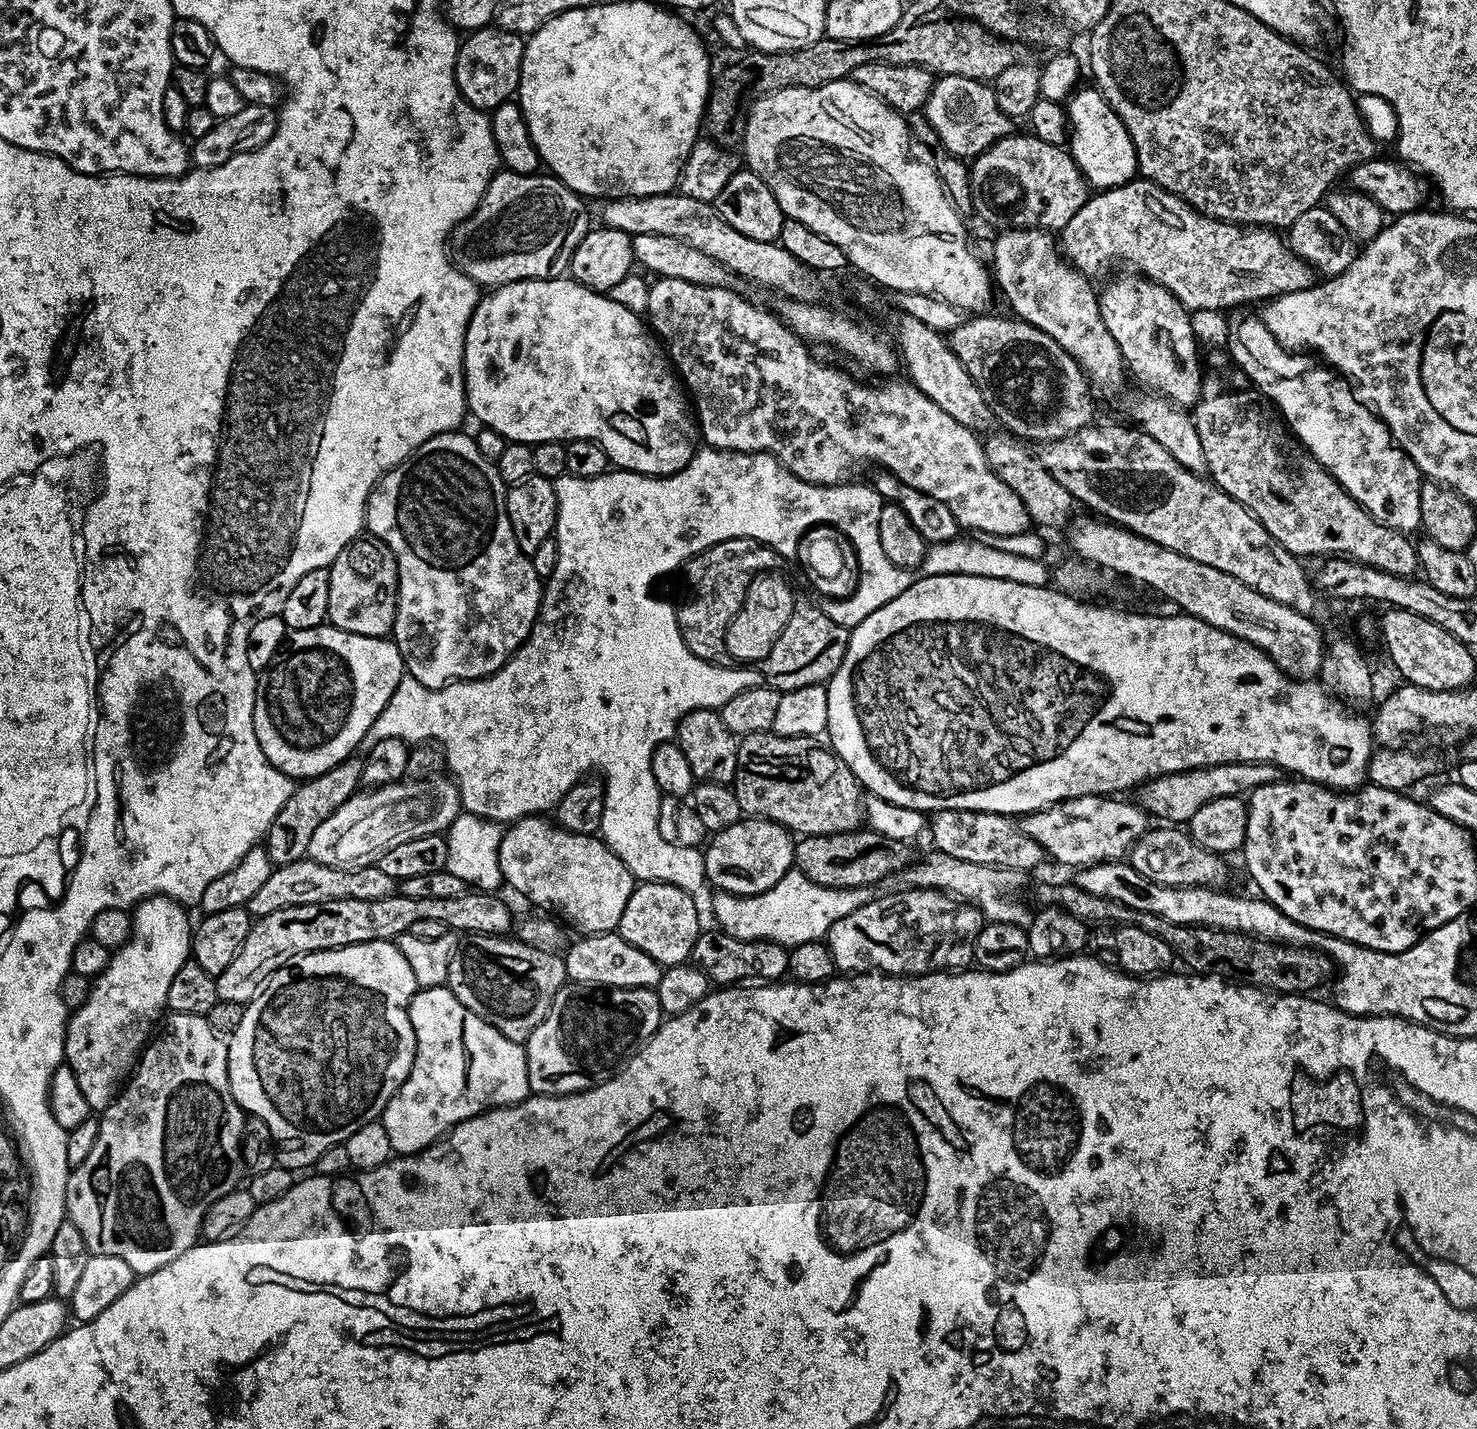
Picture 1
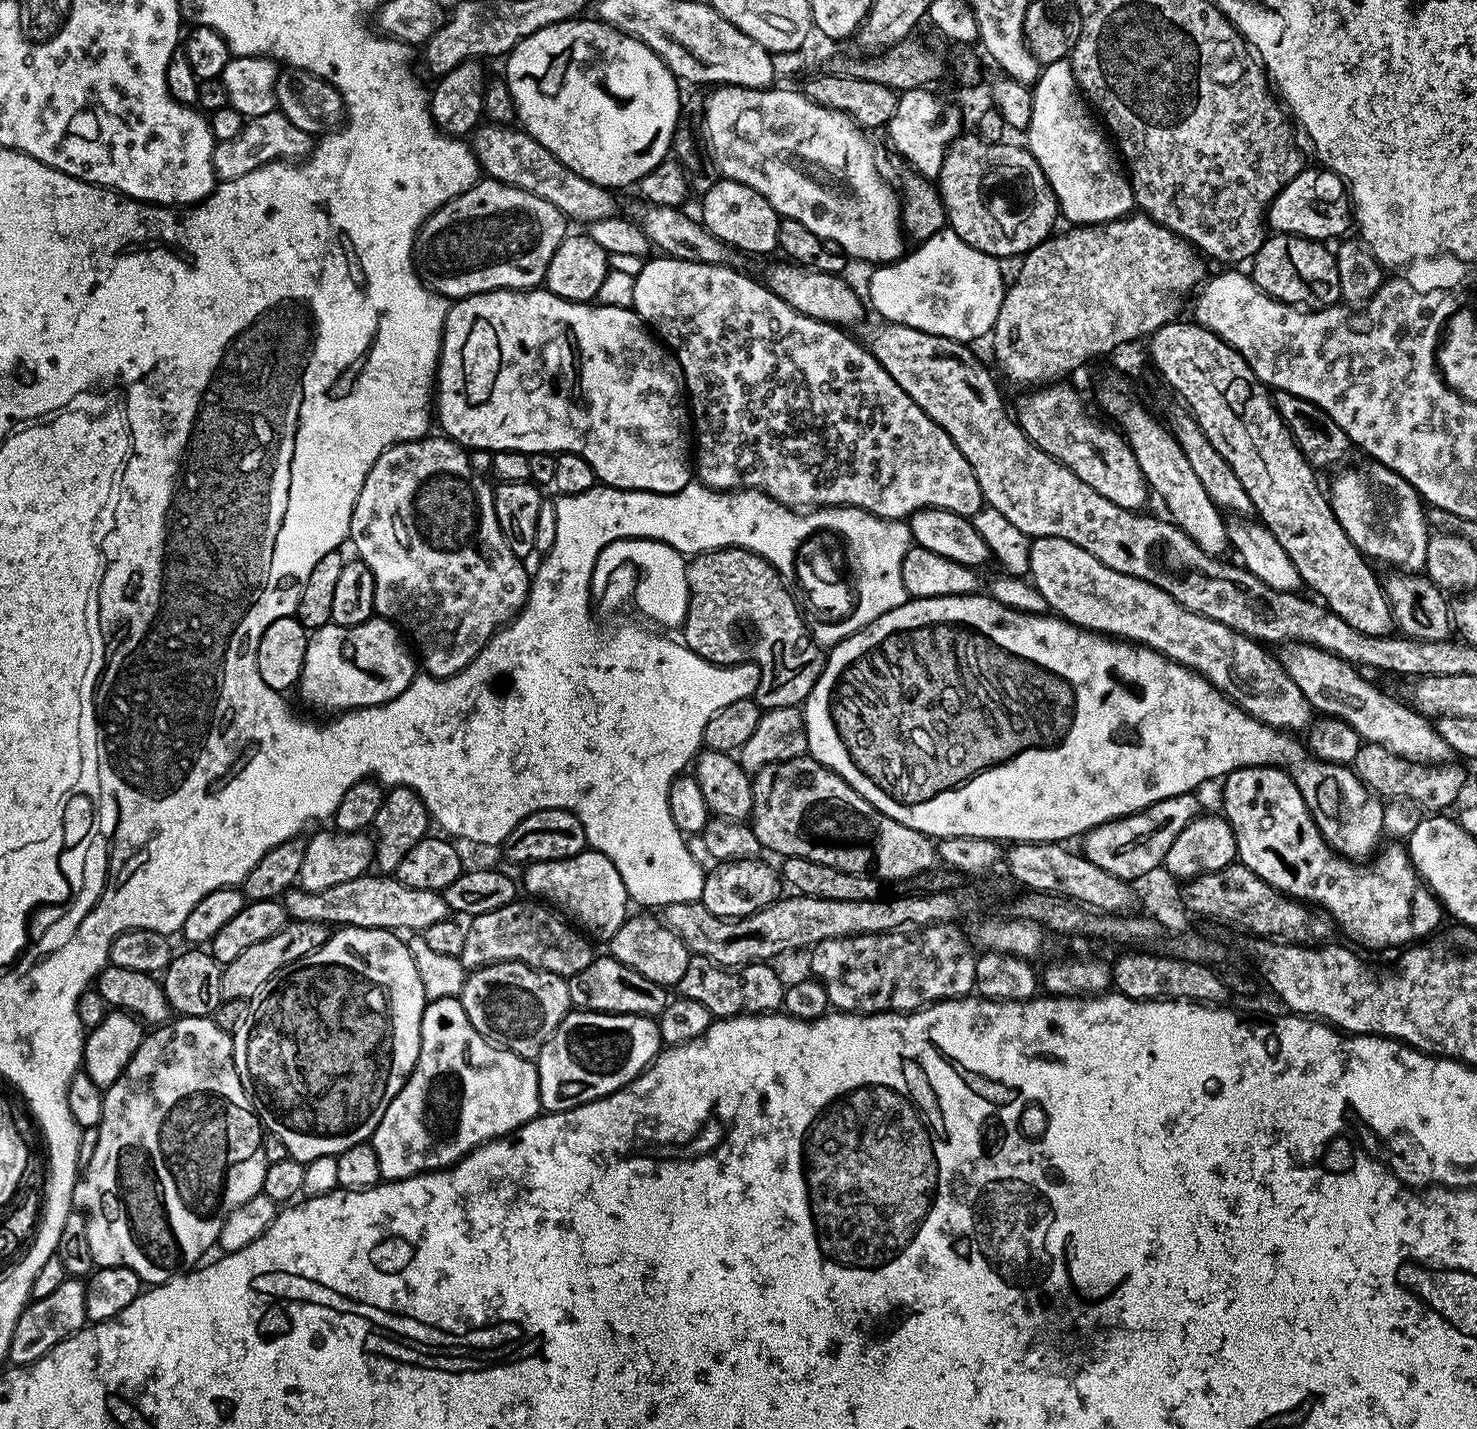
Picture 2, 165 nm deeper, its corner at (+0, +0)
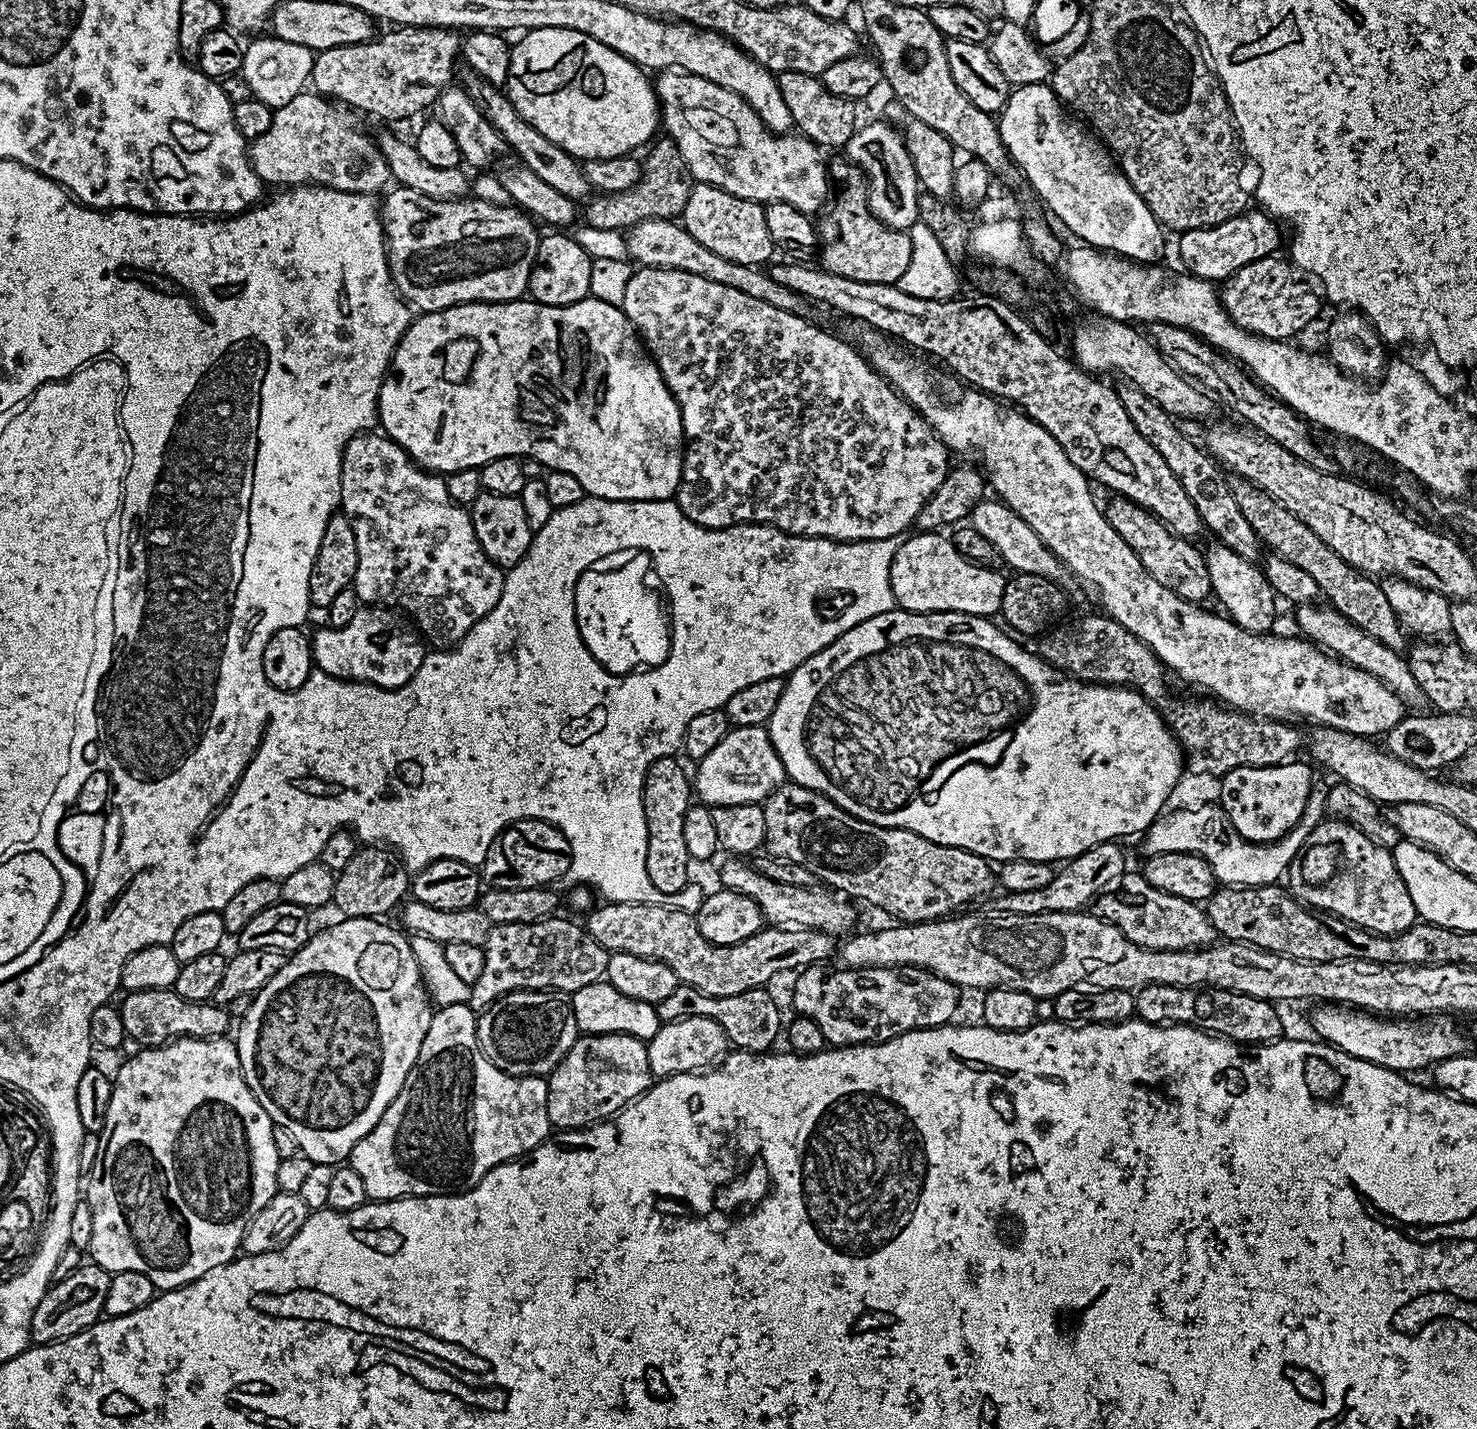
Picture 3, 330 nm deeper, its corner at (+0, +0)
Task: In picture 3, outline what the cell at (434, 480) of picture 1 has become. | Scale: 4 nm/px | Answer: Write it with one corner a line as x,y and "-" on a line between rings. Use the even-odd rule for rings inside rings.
369,430
361,435
354,436
344,448
342,474
340,475
340,508
343,515
352,521
354,538
358,542
358,570
356,571
354,587
361,605
387,606
407,614
411,623
422,633
423,639
436,650
447,650
459,644
460,640
466,638
466,634
476,623
482,618
486,618
490,614
490,610
494,610
494,606
498,606
498,602
502,598
506,572
490,558
486,558
486,554
474,532
469,509
465,505
456,504
452,501
448,493
447,479
443,475
429,472
428,469
420,467
408,457
406,450
402,450
402,446
398,446
379,431

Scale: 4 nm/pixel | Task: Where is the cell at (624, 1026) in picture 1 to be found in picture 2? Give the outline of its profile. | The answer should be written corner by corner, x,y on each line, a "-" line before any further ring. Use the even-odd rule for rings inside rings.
570,1010
534,1061
541,1109
568,1112
614,1094
643,1074
661,1051
660,1026
653,1017

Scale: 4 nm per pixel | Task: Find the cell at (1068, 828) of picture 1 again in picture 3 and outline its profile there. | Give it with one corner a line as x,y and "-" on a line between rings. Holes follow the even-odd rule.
1313,783
1300,821
1287,835
1271,844
1253,844
1251,840
1242,838
1242,834
1234,830
1234,822
1230,822
1226,810
1216,802
1200,802
1197,808
1180,808
1172,813
1169,811
1157,816
1148,831
1143,833
1143,855
1150,857
1167,852
1197,852
1206,858
1206,862
1210,862
1219,883
1229,888
1257,888
1283,881
1292,861
1303,852
1304,843
1310,834
1314,834
1314,830
1326,818
1328,790
1327,783

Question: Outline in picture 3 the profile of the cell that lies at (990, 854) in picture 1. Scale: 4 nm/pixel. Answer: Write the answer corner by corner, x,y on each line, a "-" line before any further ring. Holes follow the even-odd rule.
1125,871
1115,886
1109,888
1106,892
1100,893
1092,901
1090,911
1093,916
1098,916
1100,919
1118,926
1118,930
1122,930
1122,934
1126,934
1126,938
1130,938
1130,942
1134,942
1143,948
1150,948
1154,952
1158,950
1207,948
1217,939
1214,926
1208,920
1207,911
1197,901
1174,898
1174,894
1166,894
1162,890
1150,886
1150,882
1146,882
1146,878
1139,871

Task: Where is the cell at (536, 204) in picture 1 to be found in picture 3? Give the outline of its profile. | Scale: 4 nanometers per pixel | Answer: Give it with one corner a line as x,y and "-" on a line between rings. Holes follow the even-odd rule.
403,186
394,188
382,200
382,219
388,246
388,268
401,300
426,313
452,308
455,304
519,300
527,293
530,270
541,238
533,217
506,204
491,204
475,198
435,200
426,194
418,194
418,190

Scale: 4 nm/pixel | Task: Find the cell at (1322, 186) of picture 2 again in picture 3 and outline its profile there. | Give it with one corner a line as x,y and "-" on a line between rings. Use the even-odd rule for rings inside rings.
1245,210
1239,216
1210,228
1191,228
1188,232
1179,233
1176,252
1184,263
1183,271
1197,276
1199,280
1223,282
1242,270
1242,266
1250,266
1250,262
1277,255
1281,251
1281,225
1263,210
1252,211

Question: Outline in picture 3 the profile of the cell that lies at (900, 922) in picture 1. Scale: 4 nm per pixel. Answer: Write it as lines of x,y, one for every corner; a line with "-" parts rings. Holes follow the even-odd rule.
823,963
803,969
792,988
792,1004
801,1016
818,1022
825,1045
849,1048
855,1044
881,1044
914,1030
951,1025
960,1008
962,989
925,968
840,968
828,976

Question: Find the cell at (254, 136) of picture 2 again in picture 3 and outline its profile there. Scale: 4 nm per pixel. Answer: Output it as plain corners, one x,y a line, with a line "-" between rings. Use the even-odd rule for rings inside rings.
312,90
299,92
286,106
275,109
272,121
266,134
251,141
250,159
252,169
265,185
299,186
301,184
319,184
325,188
343,192
379,193
379,188
387,189
390,184
390,173
386,158
380,152
379,143
364,132
359,132
342,113
339,107
333,106
325,97

